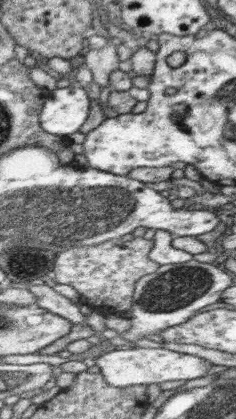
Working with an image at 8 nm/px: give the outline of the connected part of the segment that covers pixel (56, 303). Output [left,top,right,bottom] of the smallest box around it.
[28,284,86,325]

